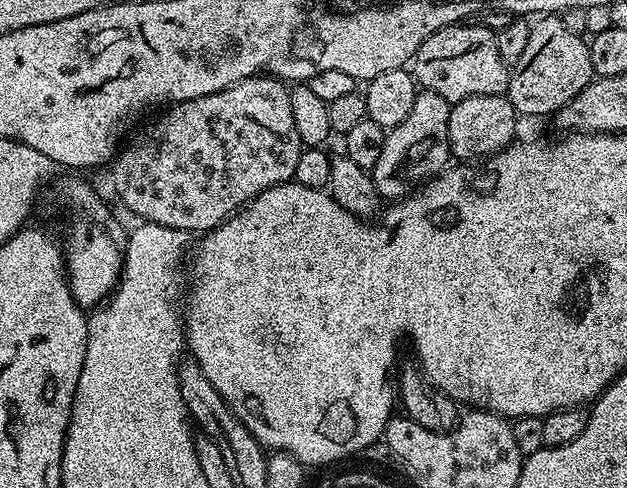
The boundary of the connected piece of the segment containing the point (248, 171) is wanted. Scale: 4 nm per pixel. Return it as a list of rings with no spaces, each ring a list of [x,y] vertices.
[[[259,74],[216,94],[170,104],[166,110],[155,124],[139,127],[121,145],[112,161],[114,169],[110,172],[110,180],[114,183],[114,192],[128,211],[139,216],[139,221],[168,226],[187,234],[205,234],[220,227],[264,190],[293,181],[296,161],[304,145],[292,119],[290,88],[283,81]]]

